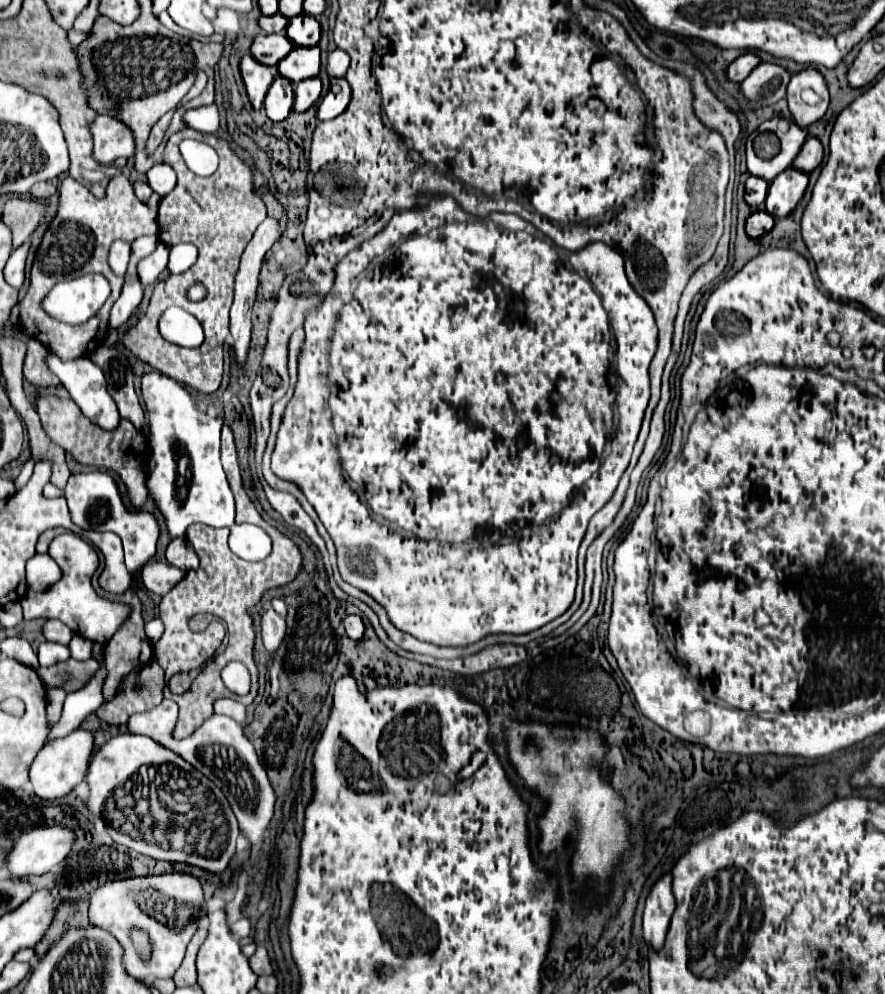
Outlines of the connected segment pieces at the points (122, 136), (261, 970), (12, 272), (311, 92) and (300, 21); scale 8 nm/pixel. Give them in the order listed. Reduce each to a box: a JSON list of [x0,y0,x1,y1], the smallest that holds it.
[[91,116,133,164],[249,946,273,974],[3,242,29,288],[293,78,321,112],[287,14,321,46]]

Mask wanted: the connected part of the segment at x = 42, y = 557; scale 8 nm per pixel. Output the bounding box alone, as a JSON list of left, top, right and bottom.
[26,554,61,590]

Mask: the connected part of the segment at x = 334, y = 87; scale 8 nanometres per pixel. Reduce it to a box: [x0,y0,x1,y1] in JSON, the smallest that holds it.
[317,78,351,120]

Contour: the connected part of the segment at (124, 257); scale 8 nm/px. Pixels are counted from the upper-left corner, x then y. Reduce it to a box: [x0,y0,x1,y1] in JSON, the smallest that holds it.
[109,240,131,276]

